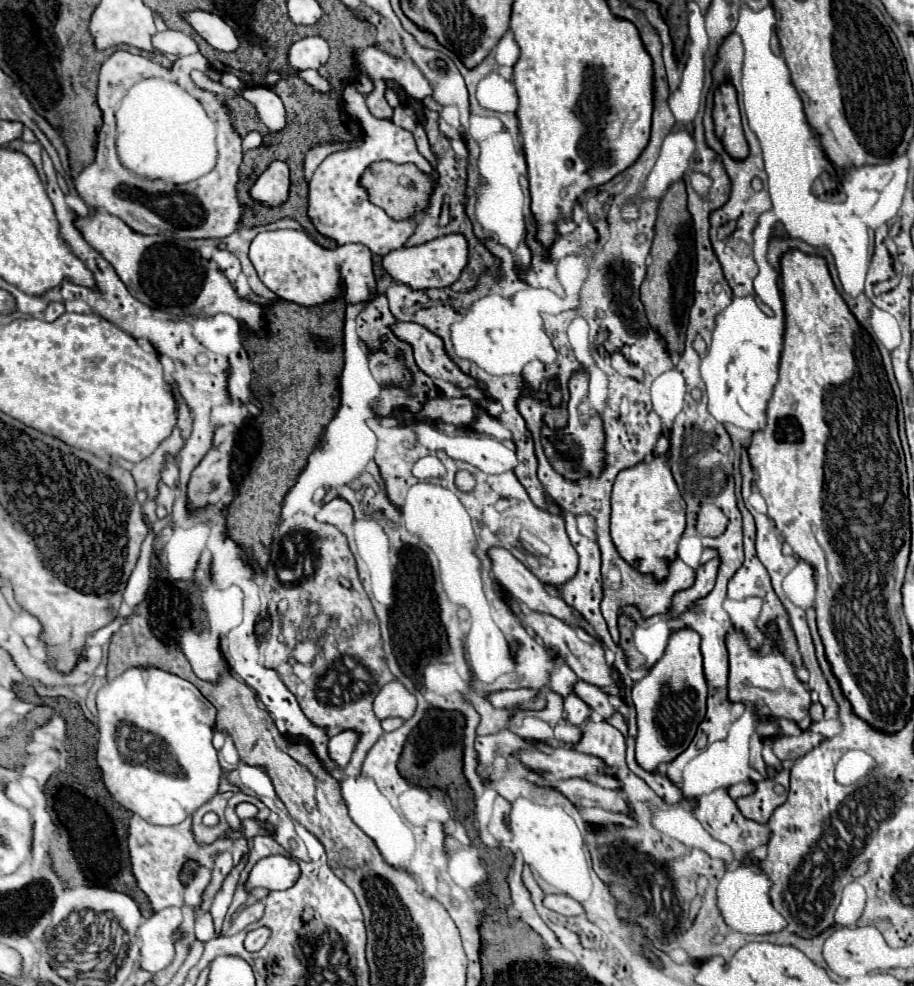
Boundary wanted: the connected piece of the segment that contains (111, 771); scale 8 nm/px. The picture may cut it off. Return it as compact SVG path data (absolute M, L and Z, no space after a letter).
M130 667L98 691L98 769L114 801L154 825L176 825L218 793L220 763L212 745L216 707L190 681L160 667Z

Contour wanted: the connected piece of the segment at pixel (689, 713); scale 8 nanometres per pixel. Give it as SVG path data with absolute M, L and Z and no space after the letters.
M692 629L674 631L664 657L652 667L648 677L632 687L632 703L638 713L636 759L644 769L666 765L688 747L706 713L706 691L698 633Z

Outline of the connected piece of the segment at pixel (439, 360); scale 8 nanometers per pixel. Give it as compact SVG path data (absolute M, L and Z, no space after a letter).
M410 321L410 323L396 323L392 329L402 341L412 345L416 363L426 375L454 383L460 389L480 385L480 381L460 371L460 367L446 353L444 341L438 335L430 333L426 327Z

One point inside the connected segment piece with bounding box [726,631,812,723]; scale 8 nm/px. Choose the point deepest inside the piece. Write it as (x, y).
(771, 678)

